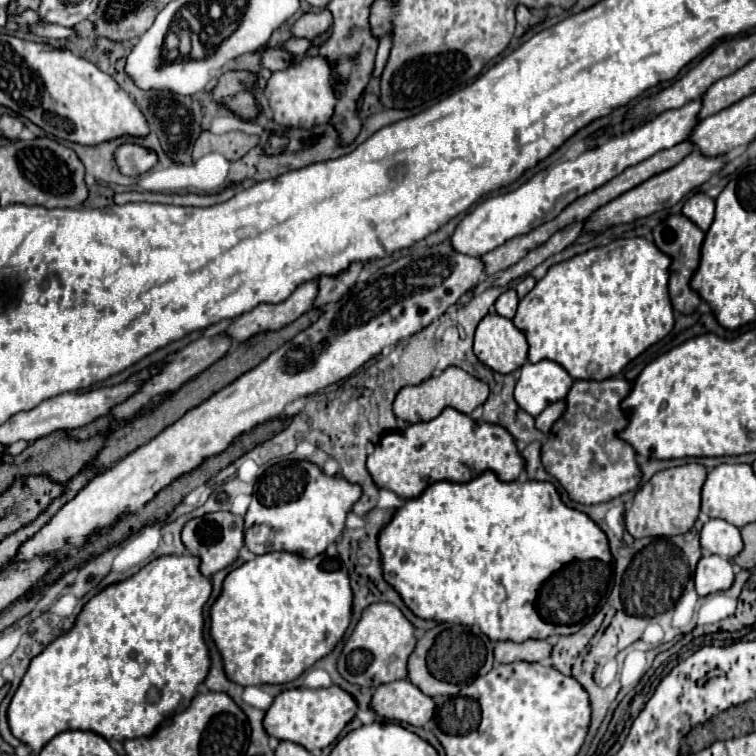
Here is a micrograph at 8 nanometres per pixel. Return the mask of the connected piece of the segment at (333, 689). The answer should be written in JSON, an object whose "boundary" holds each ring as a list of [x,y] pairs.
{"boundary":[[[336,684],[328,688],[316,688],[316,690],[292,688],[292,690],[280,692],[274,698],[272,706],[264,714],[262,724],[268,736],[274,736],[278,740],[296,742],[304,746],[306,750],[320,750],[338,738],[338,734],[352,720],[356,710],[358,710],[356,700]]]}

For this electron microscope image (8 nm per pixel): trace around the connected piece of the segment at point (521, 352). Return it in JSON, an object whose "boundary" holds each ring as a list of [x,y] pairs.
{"boundary":[[[492,312],[486,314],[476,328],[474,354],[492,370],[510,374],[526,362],[528,342],[512,320]]]}

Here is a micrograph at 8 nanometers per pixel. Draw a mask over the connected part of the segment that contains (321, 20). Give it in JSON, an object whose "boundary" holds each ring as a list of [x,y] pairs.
{"boundary":[[[324,8],[320,12],[308,12],[302,18],[298,18],[296,24],[292,26],[292,34],[296,38],[306,38],[312,42],[314,38],[328,32],[332,28],[332,24],[334,24],[332,12],[328,8]]]}

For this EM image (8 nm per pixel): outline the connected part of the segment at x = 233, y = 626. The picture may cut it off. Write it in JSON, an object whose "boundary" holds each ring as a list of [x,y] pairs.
{"boundary":[[[268,552],[262,556],[256,556],[250,562],[244,562],[242,566],[234,568],[222,584],[222,592],[216,598],[216,602],[210,606],[210,638],[216,644],[216,648],[220,650],[222,662],[224,662],[224,672],[228,680],[234,680],[240,686],[260,686],[260,684],[284,684],[290,680],[296,680],[306,668],[310,668],[316,660],[324,658],[326,654],[332,652],[332,648],[338,644],[338,640],[344,636],[348,624],[350,624],[350,614],[352,614],[352,590],[350,590],[350,582],[348,582],[348,570],[344,568],[344,564],[336,558],[336,556],[326,556],[326,554],[318,554],[314,558],[302,558],[298,554],[292,552]]]}

